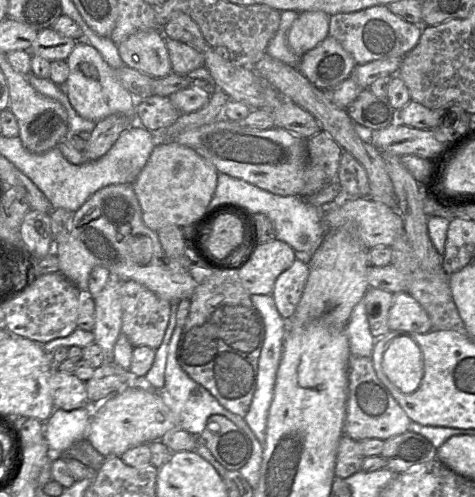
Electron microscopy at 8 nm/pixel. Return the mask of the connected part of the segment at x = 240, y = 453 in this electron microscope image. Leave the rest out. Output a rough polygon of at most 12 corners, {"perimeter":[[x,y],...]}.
{"perimeter":[[223,415],[210,416],[197,438],[230,471],[254,448]]}

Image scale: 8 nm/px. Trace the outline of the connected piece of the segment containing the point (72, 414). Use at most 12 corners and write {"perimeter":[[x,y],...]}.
{"perimeter":[[86,407],[54,409],[44,423],[45,440],[61,453],[87,440]]}

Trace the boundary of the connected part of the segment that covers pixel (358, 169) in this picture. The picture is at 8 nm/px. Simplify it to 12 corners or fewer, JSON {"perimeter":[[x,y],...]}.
{"perimeter":[[342,152],[336,181],[342,194],[370,196],[368,176],[349,153]]}

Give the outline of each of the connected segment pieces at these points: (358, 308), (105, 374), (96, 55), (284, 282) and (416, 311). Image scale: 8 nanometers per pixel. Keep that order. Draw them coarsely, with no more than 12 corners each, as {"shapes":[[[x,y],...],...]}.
{"shapes":[[[363,299],[345,326],[351,355],[370,357],[371,335]],[[106,361],[85,383],[88,401],[129,387],[158,391],[145,379]],[[79,40],[63,89],[79,116],[133,118],[137,100]],[[296,259],[276,279],[271,296],[288,321],[301,298],[308,263]],[[406,291],[393,294],[390,331],[432,330],[426,311]]]}

